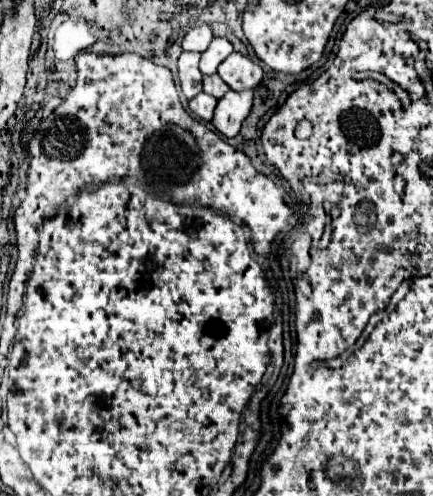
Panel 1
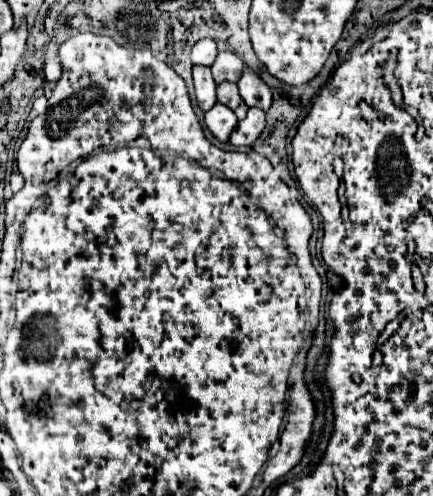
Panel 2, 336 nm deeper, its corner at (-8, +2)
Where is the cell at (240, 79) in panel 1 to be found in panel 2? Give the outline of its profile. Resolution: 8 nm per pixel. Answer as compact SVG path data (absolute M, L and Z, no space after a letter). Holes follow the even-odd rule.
M250 67L244 69L244 73L242 73L240 81L238 81L238 89L240 89L240 95L242 95L242 99L246 101L248 107L258 107L262 111L268 111L268 107L272 105L270 87Z

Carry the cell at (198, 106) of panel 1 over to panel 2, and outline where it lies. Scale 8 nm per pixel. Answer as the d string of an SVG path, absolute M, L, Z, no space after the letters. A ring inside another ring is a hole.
M216 103L210 111L206 111L206 125L208 125L208 129L214 133L214 137L216 139L220 139L220 141L228 141L228 137L230 137L230 133L232 133L232 129L234 129L234 125L236 125L236 115L234 115L234 111L232 109L228 109L226 105L222 105L222 103Z

